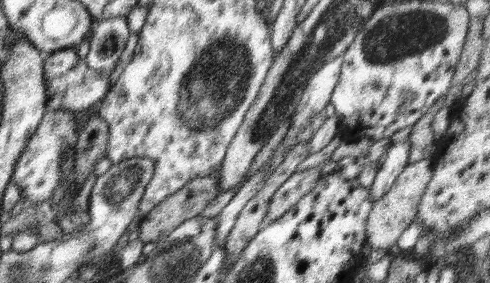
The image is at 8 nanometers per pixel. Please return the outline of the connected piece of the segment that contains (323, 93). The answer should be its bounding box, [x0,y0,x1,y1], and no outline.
[268,55,344,174]

